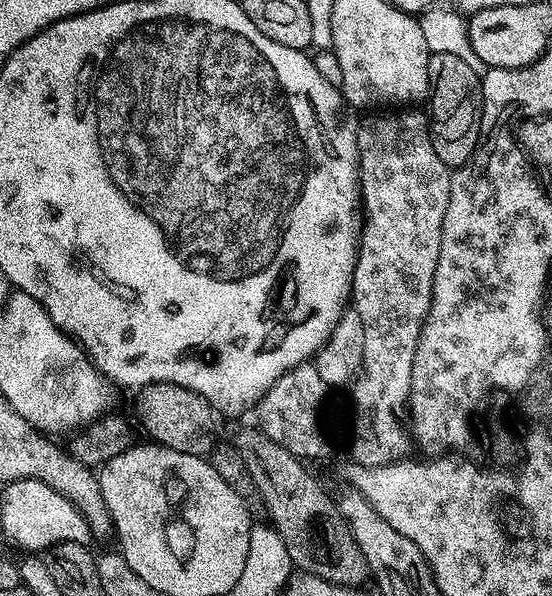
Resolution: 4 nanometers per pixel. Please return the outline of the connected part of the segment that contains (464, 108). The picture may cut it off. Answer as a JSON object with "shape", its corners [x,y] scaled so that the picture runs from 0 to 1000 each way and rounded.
{"shape":[[[792,87],[777,104],[777,131],[777,213],[784,252],[792,252],[792,265],[799,265],[799,272],[806,272],[810,282],[839,282],[851,272],[861,247],[868,243],[868,213],[875,203],[879,173],[879,149],[870,122],[857,111],[835,104],[828,91]]]}

